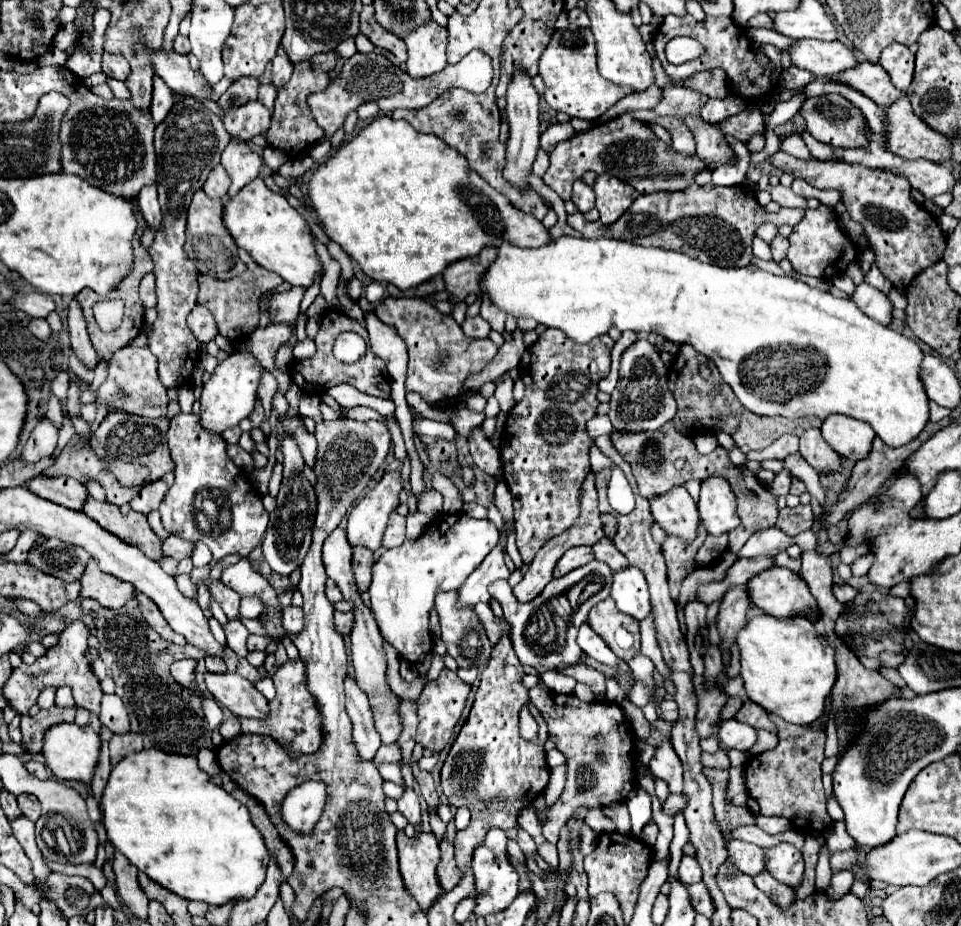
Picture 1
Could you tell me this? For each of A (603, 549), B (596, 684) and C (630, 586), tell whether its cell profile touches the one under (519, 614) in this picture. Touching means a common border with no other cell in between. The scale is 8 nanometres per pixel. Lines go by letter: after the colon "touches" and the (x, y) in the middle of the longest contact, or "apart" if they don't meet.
A: touches (604, 563)
B: touches (571, 665)
C: touches (610, 584)

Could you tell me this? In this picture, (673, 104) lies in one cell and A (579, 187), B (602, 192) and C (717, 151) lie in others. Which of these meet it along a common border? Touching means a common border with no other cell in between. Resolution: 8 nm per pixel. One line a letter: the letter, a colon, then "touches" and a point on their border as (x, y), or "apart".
A: apart
B: apart
C: touches (690, 114)

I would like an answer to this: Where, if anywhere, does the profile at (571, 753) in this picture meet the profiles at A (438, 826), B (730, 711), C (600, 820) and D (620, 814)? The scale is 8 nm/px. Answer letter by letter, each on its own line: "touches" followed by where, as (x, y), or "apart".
A: apart
B: apart
C: touches (595, 807)
D: touches (614, 802)

